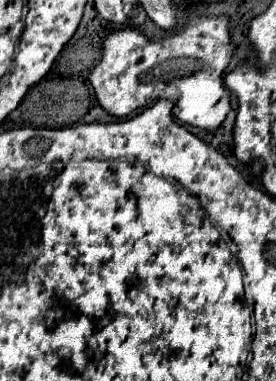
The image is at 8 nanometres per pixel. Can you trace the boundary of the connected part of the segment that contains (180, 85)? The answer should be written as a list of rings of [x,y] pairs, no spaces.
[[[192,17],[186,29],[162,41],[148,41],[136,29],[114,31],[106,37],[102,59],[90,73],[98,103],[116,117],[154,105],[168,85],[176,87],[174,117],[200,129],[216,129],[230,111],[230,91],[224,87],[224,69],[232,55],[226,17]]]

